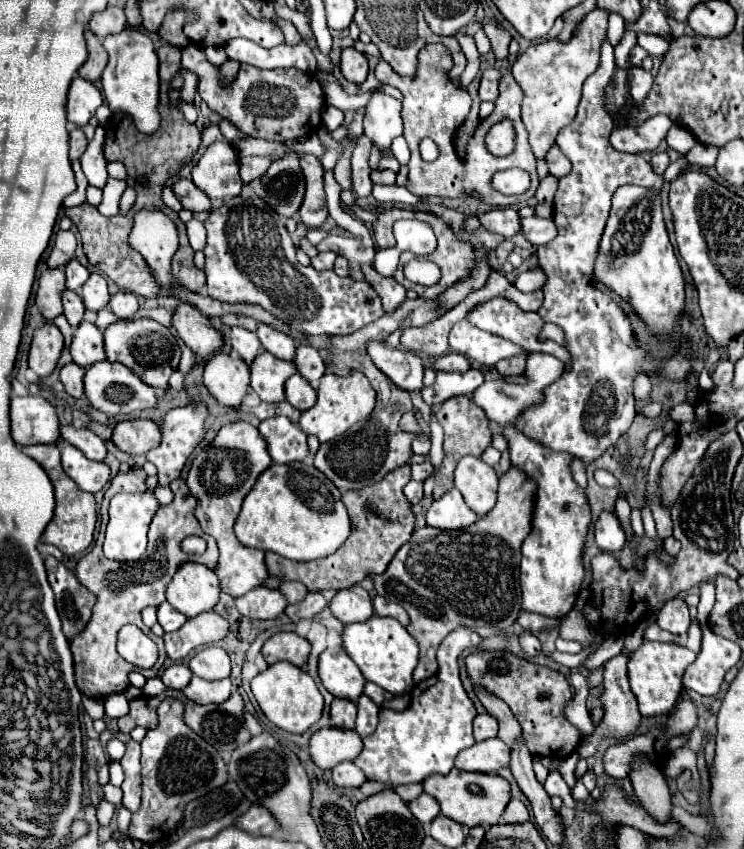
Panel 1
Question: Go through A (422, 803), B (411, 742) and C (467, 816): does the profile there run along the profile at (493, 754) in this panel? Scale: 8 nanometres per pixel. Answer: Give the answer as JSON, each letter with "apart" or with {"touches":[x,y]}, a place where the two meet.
{"A":"apart","B":{"touches":[460,751]},"C":{"touches":[474,771]}}

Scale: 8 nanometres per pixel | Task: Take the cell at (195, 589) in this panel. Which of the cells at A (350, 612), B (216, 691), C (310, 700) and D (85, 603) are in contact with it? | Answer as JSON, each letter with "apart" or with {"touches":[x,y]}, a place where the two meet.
{"A":"apart","B":"apart","C":"apart","D":"apart"}

